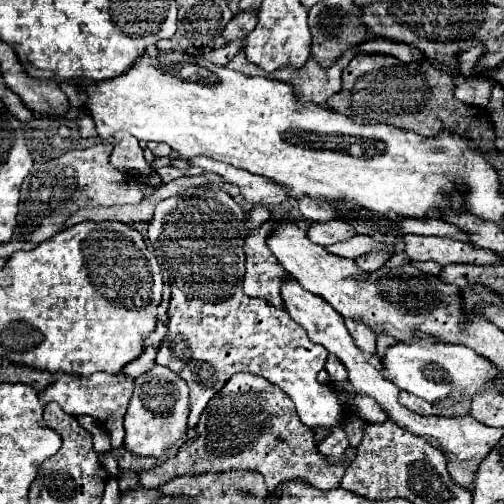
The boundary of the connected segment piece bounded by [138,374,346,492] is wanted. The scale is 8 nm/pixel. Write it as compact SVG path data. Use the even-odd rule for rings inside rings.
M234 374L204 408L196 426L196 438L184 442L172 460L138 472L138 478L142 486L158 488L176 476L224 472L232 468L258 470L266 478L270 492L276 490L280 482L298 478L310 482L314 488L330 490L340 484L346 472L346 466L330 466L320 456L314 434L300 422L292 400L256 374Z

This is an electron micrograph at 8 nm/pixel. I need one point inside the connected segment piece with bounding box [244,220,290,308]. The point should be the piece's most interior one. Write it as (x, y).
(264, 277)

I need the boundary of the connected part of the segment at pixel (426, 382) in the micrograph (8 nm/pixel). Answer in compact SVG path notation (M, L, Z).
M416 332L410 340L392 344L386 350L382 364L384 364L382 374L386 380L392 380L392 384L396 384L400 390L406 390L428 402L436 402L444 398L454 398L454 400L470 398L472 400L478 394L478 390L502 388L500 384L492 382L496 378L496 366L492 366L492 362L484 360L482 356L478 356L466 346L448 344L422 332Z

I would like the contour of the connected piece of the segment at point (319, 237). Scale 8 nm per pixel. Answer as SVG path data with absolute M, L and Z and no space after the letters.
M334 219L326 223L312 224L310 230L308 230L308 238L314 242L314 244L320 244L320 246L328 246L328 244L336 244L336 242L342 242L342 240L348 240L356 236L356 230L354 226L347 220Z

